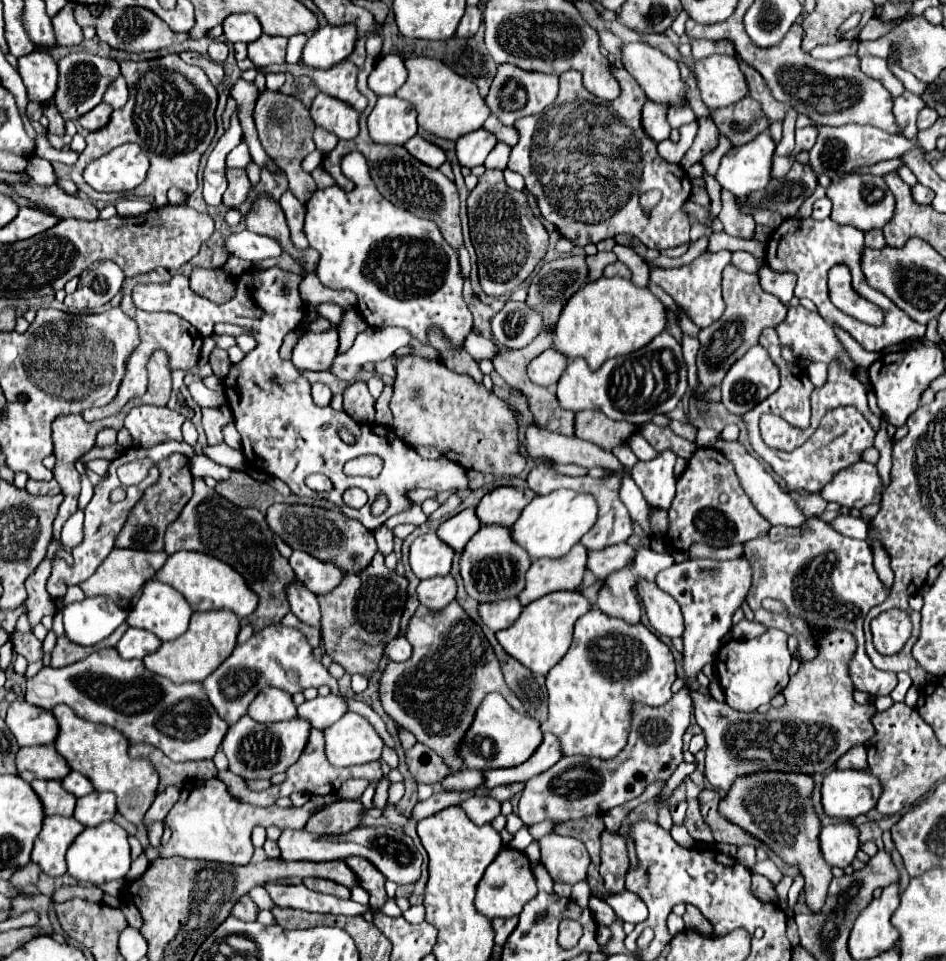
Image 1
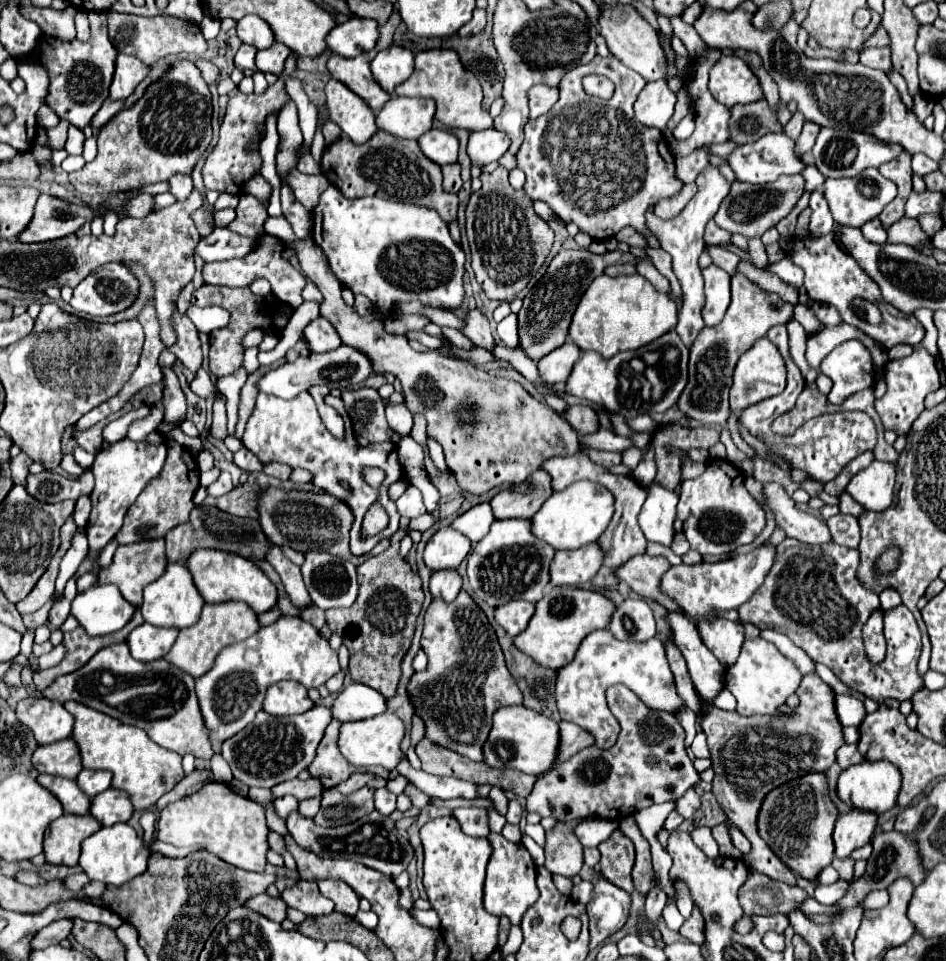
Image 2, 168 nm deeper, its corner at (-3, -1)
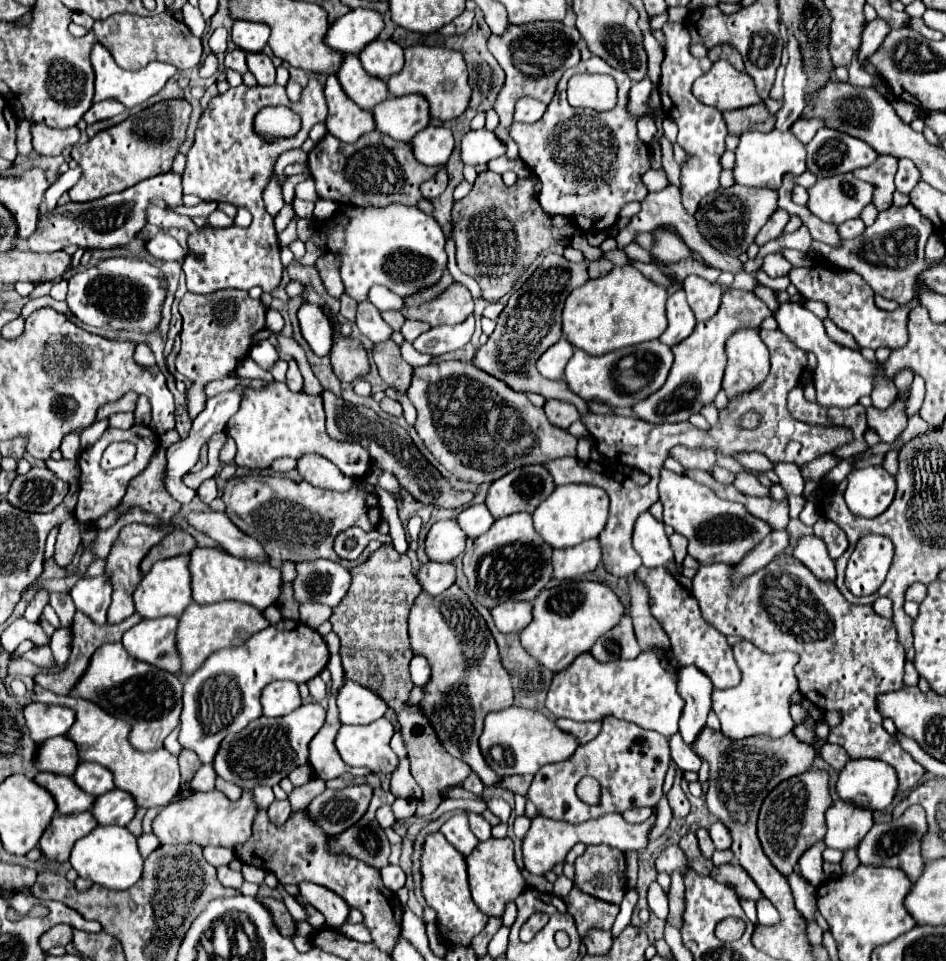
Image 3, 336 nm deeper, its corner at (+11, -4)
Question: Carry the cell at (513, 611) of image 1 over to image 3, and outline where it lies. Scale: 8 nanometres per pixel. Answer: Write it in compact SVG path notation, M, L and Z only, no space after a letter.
M506 602L498 608L490 610L494 624L500 632L520 632L532 620L532 604L530 602Z

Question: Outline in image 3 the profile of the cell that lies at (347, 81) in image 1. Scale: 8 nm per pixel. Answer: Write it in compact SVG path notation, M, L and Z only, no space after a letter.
M346 54L342 60L340 70L336 72L336 78L340 80L340 86L344 88L346 96L354 100L360 108L372 110L376 104L384 102L388 98L386 82L378 80L374 76L368 76L354 54Z

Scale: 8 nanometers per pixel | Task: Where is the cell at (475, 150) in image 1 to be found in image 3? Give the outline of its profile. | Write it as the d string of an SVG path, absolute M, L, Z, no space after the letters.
M482 128L482 130L470 130L462 138L462 162L470 166L488 164L492 158L498 158L506 152L506 146L496 138L494 132Z

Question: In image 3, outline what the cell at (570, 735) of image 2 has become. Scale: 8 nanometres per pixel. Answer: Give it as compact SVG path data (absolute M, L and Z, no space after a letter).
M558 718L556 722L558 722L558 728L576 736L578 744L586 744L588 740L592 740L600 732L600 722L588 722L586 724L586 722L574 722L568 718Z

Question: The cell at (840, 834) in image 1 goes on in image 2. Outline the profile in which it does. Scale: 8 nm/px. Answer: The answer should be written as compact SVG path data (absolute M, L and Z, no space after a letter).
M850 809L848 813L840 815L834 829L834 845L836 845L836 857L844 859L850 857L850 853L858 847L864 847L870 843L874 829L876 829L878 815Z

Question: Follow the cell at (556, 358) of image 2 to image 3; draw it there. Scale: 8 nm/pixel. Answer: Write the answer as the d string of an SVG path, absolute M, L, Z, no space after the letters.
M560 338L554 346L550 346L540 358L538 358L538 372L548 380L558 380L564 374L564 366L568 364L574 348L568 344L566 338Z

